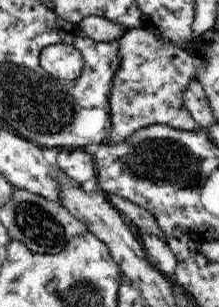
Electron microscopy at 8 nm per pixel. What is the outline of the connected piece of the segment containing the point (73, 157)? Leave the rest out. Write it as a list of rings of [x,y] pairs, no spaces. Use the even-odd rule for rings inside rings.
[[[82,148],[59,149],[56,168],[74,181],[88,181],[97,178],[93,156]]]

